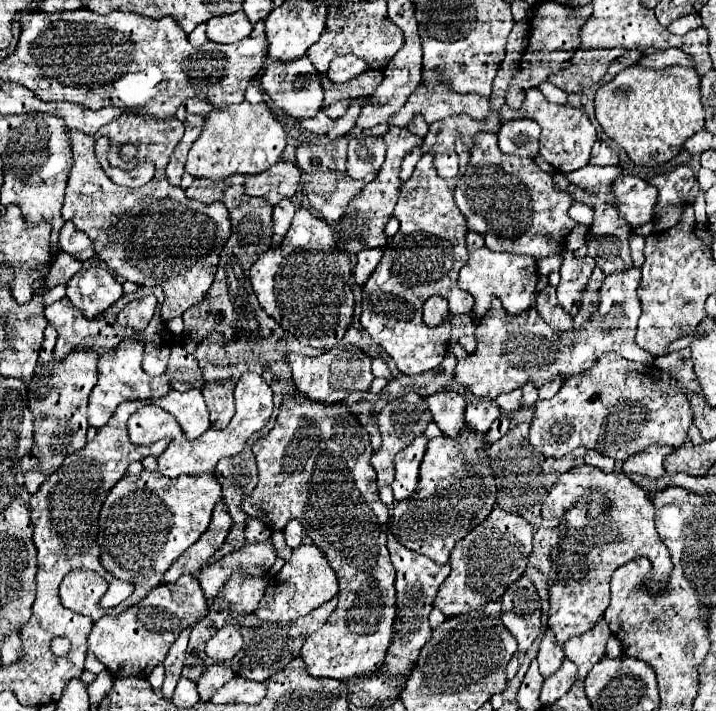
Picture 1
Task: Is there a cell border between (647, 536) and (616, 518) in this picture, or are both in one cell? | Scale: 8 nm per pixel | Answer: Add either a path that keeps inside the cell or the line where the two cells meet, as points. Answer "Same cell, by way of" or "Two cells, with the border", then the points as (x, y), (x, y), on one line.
Same cell, by way of (630, 518)

